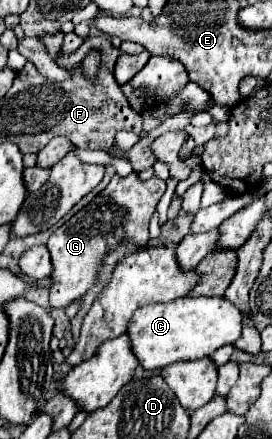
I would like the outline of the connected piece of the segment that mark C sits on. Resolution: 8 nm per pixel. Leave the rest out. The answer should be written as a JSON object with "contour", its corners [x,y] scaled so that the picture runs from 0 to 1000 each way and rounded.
{"contour":[[[669,674],[618,692],[544,692],[500,706],[471,738],[471,770],[507,829],[529,843],[588,843],[669,820],[728,820],[772,811],[824,784],[860,784],[882,770],[882,711],[816,679]]]}

